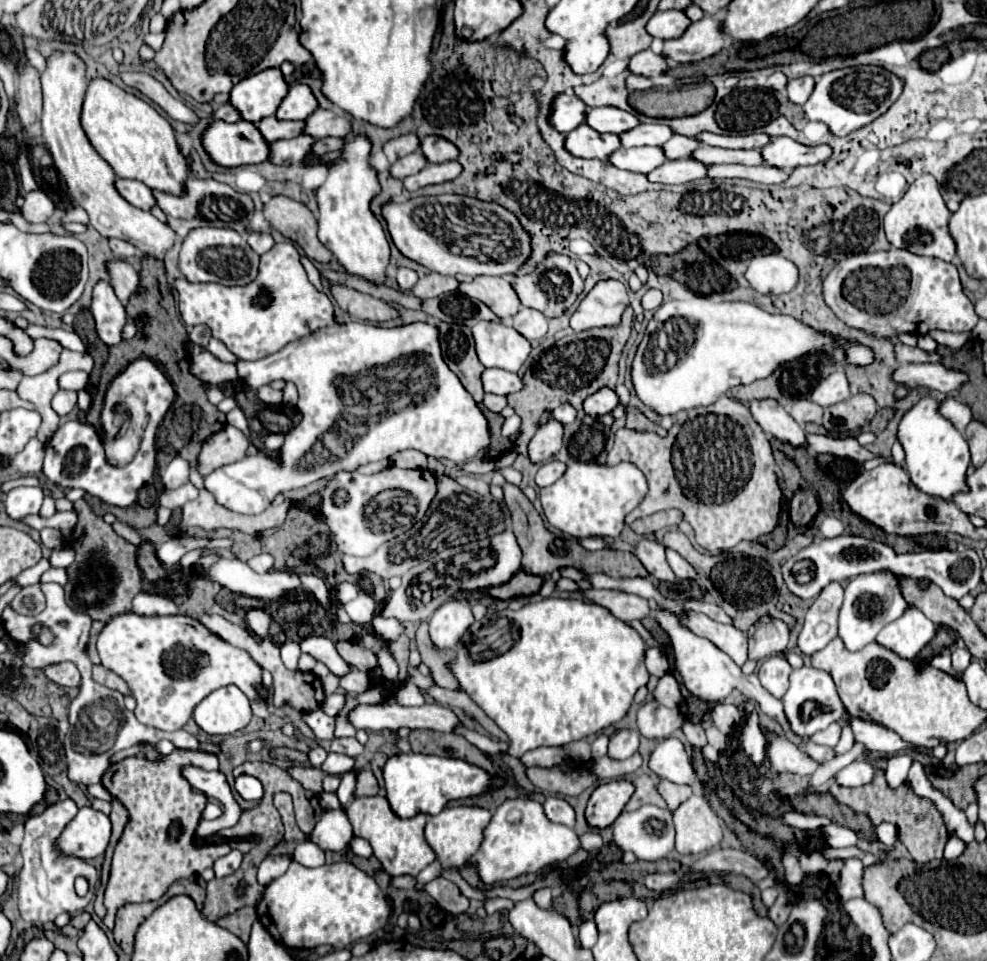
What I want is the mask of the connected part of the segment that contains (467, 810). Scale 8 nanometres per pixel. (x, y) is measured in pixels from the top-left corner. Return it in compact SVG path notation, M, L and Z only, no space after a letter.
M467 805L447 807L439 815L427 817L425 839L427 839L429 847L435 851L437 861L445 869L451 869L451 867L459 869L469 861L469 857L483 843L483 829L489 825L489 819L491 819L491 813L487 809L481 809L481 807L467 807Z

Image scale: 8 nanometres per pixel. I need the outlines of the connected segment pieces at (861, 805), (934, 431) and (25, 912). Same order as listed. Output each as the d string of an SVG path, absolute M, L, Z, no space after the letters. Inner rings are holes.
M879 769L871 783L861 785L861 787L841 787L839 783L833 783L829 793L843 805L851 807L853 811L865 813L873 825L879 825L883 821L889 821L897 826L899 841L905 843L907 851L911 853L913 861L917 863L929 863L933 859L943 857L945 843L949 841L949 831L945 827L943 815L937 811L933 803L917 803L917 797L909 785L901 785L897 789L891 789L885 781L885 771Z
M933 397L919 399L899 423L899 441L907 455L905 469L911 477L911 483L931 497L953 501L955 493L969 491L965 479L967 479L967 467L971 465L971 455L965 437L953 427L951 421L943 419L937 413L937 407L939 401Z
M65 799L65 801L57 801L57 803L49 805L41 815L31 815L25 821L25 837L21 843L23 867L19 871L17 897L19 897L21 917L29 923L35 923L35 925L53 923L61 911L69 911L73 915L75 911L85 909L85 905L95 897L95 885L99 879L95 867L83 859L57 857L57 851L53 849L55 837L75 817L75 813L77 813L75 801ZM77 877L85 877L89 881L89 893L85 897L77 897L77 893L73 889L73 881Z

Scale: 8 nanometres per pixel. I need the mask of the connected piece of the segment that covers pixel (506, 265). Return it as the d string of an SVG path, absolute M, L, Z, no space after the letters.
M435 195L435 197L413 197L403 203L389 201L381 207L381 215L387 221L387 231L395 247L409 259L425 265L429 271L441 275L511 275L529 257L529 235L519 225L517 217L497 203L479 201L463 195Z

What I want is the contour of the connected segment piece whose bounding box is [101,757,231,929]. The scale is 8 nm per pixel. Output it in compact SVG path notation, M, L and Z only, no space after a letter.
M127 757L119 763L111 763L109 769L105 771L101 783L129 811L129 823L125 825L125 831L123 831L123 835L115 847L113 865L111 865L109 881L105 887L103 903L107 909L107 915L105 915L103 923L109 929L113 929L113 925L115 925L115 913L119 907L123 907L127 903L159 899L173 881L187 879L189 875L203 873L207 867L213 867L215 859L227 855L231 851L229 843L205 845L203 849L193 845L193 837L195 837L195 829L193 829L195 825L193 823L199 823L203 807L207 805L207 797L199 795L193 789L187 789L185 777L181 775L181 767L161 767L157 763L149 763L149 759L145 759L145 757Z

